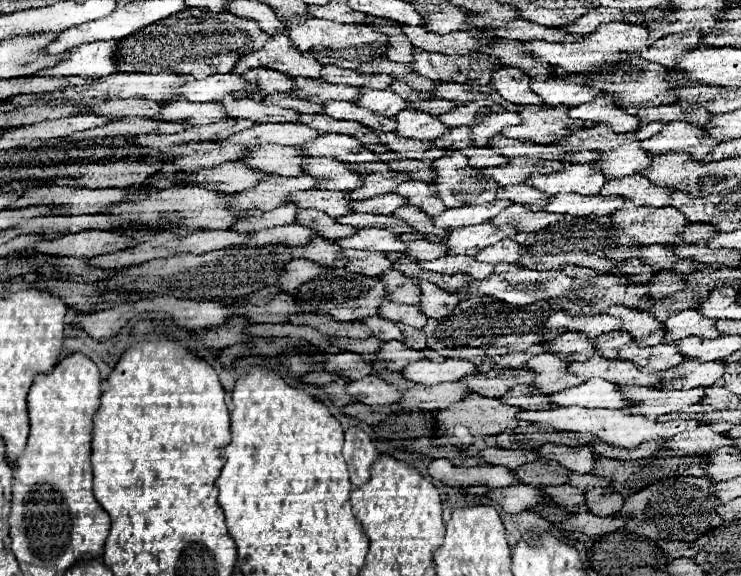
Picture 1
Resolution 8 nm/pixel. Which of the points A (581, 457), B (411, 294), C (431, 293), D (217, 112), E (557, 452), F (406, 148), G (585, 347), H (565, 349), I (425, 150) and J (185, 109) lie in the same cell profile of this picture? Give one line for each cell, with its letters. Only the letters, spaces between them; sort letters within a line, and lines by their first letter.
A E
B
C
D J
F I
G H

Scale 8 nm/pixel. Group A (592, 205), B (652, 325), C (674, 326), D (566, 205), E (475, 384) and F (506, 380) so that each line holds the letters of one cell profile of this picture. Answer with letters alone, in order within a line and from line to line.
A D
B
C
E F

